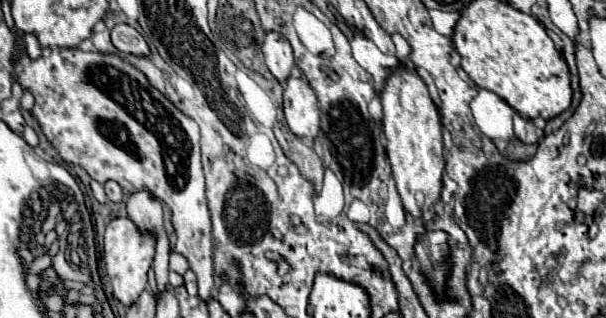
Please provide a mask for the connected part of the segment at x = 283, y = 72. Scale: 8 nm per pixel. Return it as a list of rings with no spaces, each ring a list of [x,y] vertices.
[[[267,32],[265,42],[263,42],[263,56],[267,62],[267,68],[277,80],[287,80],[291,70],[293,70],[293,52],[289,40],[281,32]]]

